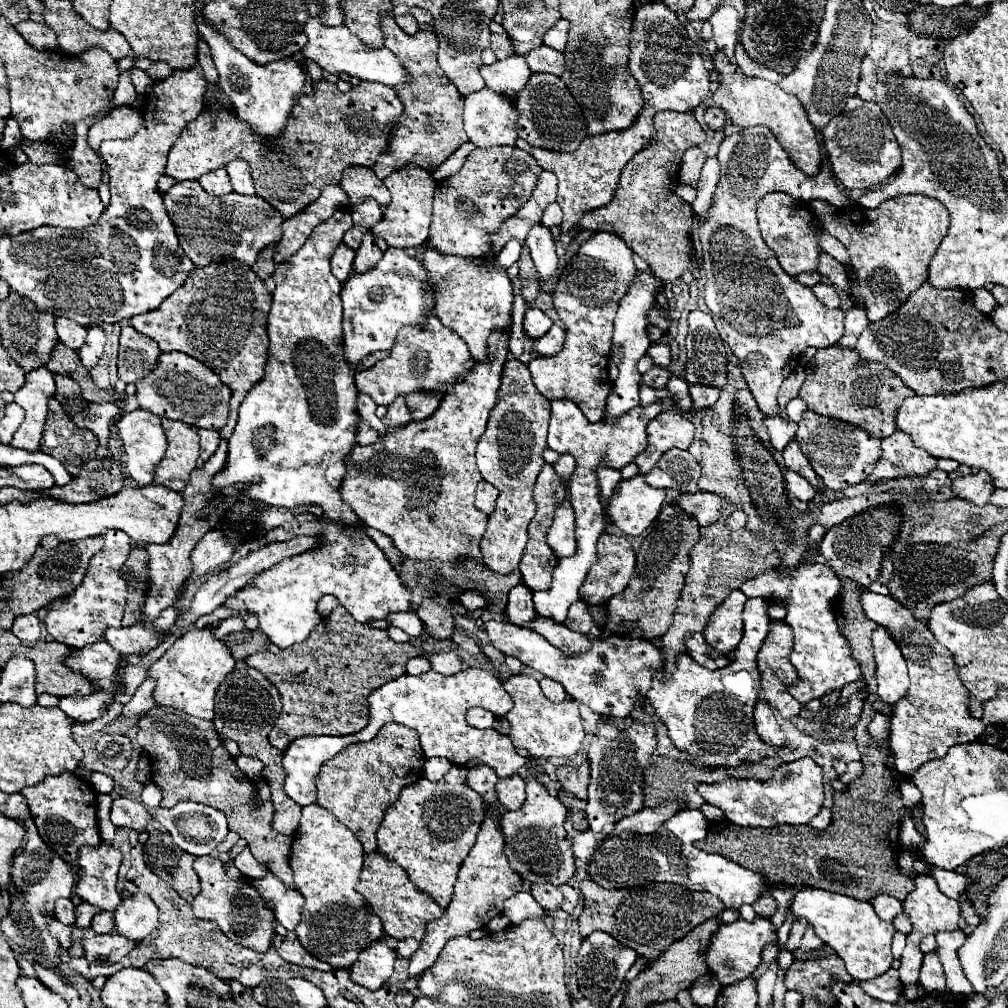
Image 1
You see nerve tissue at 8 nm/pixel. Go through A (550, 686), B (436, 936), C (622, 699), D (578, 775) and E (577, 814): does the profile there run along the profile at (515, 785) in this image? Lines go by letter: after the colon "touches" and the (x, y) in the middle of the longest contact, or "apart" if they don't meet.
A: apart
B: touches (501, 804)
C: apart
D: apart
E: apart

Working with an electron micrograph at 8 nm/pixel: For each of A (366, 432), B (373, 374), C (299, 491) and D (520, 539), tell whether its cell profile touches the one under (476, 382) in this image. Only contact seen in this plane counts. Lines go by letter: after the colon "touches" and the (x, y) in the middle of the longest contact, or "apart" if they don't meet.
A: touches (368, 443)
B: touches (459, 378)
C: touches (340, 485)
D: touches (487, 420)

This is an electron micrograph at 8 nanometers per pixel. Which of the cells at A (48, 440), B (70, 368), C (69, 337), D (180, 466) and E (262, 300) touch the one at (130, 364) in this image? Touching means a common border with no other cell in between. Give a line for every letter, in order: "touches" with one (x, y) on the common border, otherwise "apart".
A: apart
B: apart
C: apart
D: apart
E: touches (147, 335)

